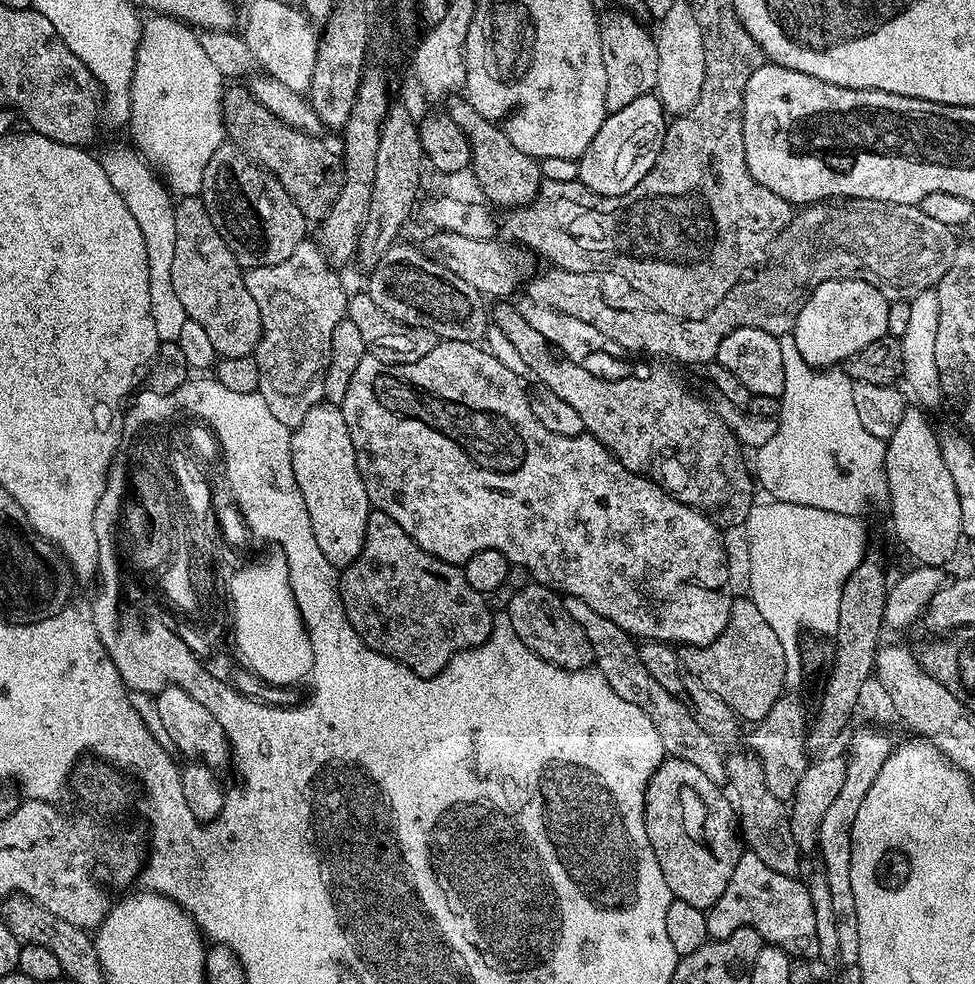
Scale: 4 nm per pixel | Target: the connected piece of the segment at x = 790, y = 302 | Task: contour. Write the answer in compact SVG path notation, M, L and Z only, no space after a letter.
M848 198L843 202L821 202L801 207L793 215L792 221L777 234L764 263L736 284L730 294L726 294L728 300L722 298L722 302L718 302L718 306L714 306L714 310L705 315L708 320L704 317L701 320L688 320L688 340L684 344L686 348L670 348L667 359L677 365L707 366L715 361L722 338L739 328L766 330L766 334L774 334L777 338L789 335L806 298L815 288L822 286L822 282L861 280L877 288L889 302L910 302L918 294L933 291L942 274L950 270L950 262L954 262L958 247L955 234L951 227L924 214L919 204Z

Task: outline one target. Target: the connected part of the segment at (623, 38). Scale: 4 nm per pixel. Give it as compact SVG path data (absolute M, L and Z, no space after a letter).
M616 10L611 13L608 24L600 29L602 62L606 66L606 113L630 106L634 98L649 95L658 82L658 50L656 38L635 20L635 15Z

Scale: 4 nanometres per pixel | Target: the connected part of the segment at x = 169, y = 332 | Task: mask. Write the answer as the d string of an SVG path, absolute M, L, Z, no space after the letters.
M126 146L110 147L103 155L101 154L99 161L106 178L110 181L110 186L121 195L122 202L126 204L126 208L141 229L146 249L150 312L154 320L154 330L157 331L161 343L175 343L183 323L188 320L186 310L183 309L182 302L175 293L174 282L171 281L171 263L174 262L177 238L174 219L175 203L169 189L151 165L133 147Z

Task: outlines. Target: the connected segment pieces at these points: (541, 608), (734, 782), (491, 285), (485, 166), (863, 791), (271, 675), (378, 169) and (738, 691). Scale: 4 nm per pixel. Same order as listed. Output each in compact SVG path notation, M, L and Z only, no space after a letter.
M529 582L514 594L512 601L506 605L506 611L514 634L522 638L534 656L571 672L593 667L592 647L590 638L586 638L586 630L570 618L563 599L545 584Z
M751 750L732 753L729 751L724 757L724 765L728 775L727 787L734 796L736 791L734 807L738 813L738 827L747 851L758 854L758 858L762 858L762 862L766 862L770 870L778 870L778 874L796 876L799 873L802 853L788 821L790 808L785 801L770 794L766 778L760 769L760 759Z
M443 232L439 233L440 241L434 248L434 255L448 264L456 272L462 273L466 283L472 284L485 297L500 296L496 298L508 298L516 283L527 281L537 271L537 257L529 249L515 243L507 242L499 248L495 239L475 241L472 238L464 238L459 234Z
M453 99L451 101L453 104L446 108L446 115L452 119L454 126L458 126L458 130L462 130L462 134L466 134L470 142L472 151L470 172L476 175L476 184L485 197L480 196L489 205L497 204L498 207L504 208L503 210L520 208L528 204L540 192L542 183L537 157L528 156L522 150L518 150L518 146L510 142L510 138L500 129L500 125L482 118L482 114L478 114L478 110L474 110L467 99L456 99Z
M879 727L860 728L852 736L848 744L848 756L844 765L844 781L842 790L838 790L838 798L830 802L830 810L826 810L826 818L822 818L818 856L824 859L824 880L828 883L826 903L834 906L835 921L838 932L838 956L841 965L859 965L858 954L858 910L854 906L854 890L850 890L850 854L852 853L852 827L854 818L858 818L858 810L874 786L874 778L886 766L886 758L892 752L893 741L888 741Z
M271 551L232 572L232 581L226 586L227 595L232 595L232 625L234 634L240 636L244 656L248 656L251 675L268 684L296 684L304 676L304 667L312 664L312 647L290 590L284 553Z
M393 103L388 109L384 125L380 127L378 162L374 162L370 206L364 219L364 227L360 229L358 260L365 264L365 269L375 268L389 246L397 243L399 236L396 235L399 234L400 227L417 207L416 195L420 192L420 171L423 168L426 168L426 161L417 121L412 121L411 114L402 105Z
M750 598L743 599L733 599L726 630L714 642L701 648L685 647L682 659L690 674L699 678L700 685L710 690L710 694L718 694L741 721L755 722L766 718L770 706L786 691L786 654L782 642L778 642L778 634L762 618L758 606Z

